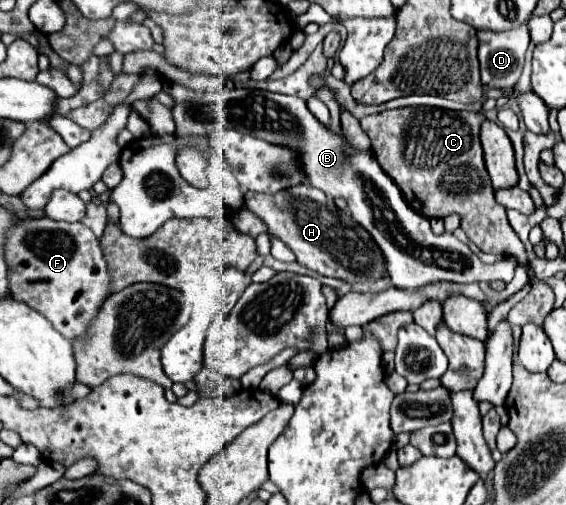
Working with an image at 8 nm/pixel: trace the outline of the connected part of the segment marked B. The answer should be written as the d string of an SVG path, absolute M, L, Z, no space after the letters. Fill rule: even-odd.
M164 81L162 91L174 99L172 115L178 135L208 135L216 129L230 127L278 143L280 147L292 147L298 151L298 165L306 181L324 191L328 197L342 197L356 223L360 223L372 239L378 243L382 257L386 259L386 271L392 285L400 289L416 289L434 281L506 281L510 283L518 267L518 259L502 257L492 265L482 263L462 241L452 233L434 235L424 215L416 213L406 201L400 187L390 179L376 163L370 151L356 151L348 145L346 135L322 125L306 107L304 99L288 97L282 93L270 93L262 89L222 89L200 93L180 83ZM214 111L214 115L210 115Z

